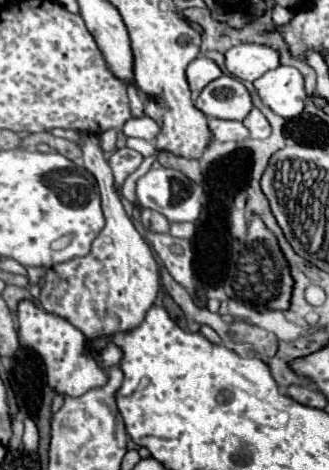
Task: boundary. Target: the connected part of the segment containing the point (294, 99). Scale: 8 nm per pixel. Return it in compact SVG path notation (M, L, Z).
M281 65L261 75L253 85L259 97L263 99L263 103L269 109L273 109L277 115L291 119L303 111L307 91L305 91L303 75L299 73L299 69Z

